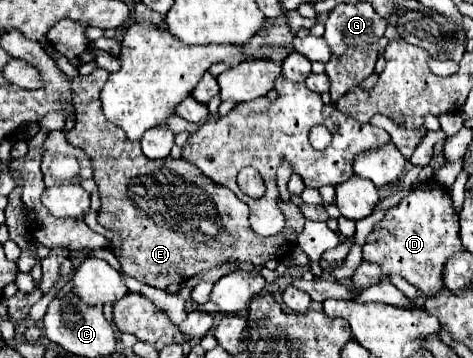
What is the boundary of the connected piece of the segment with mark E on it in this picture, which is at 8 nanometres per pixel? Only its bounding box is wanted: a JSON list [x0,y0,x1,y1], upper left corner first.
[67,70,305,288]

